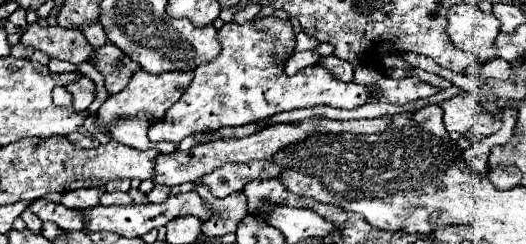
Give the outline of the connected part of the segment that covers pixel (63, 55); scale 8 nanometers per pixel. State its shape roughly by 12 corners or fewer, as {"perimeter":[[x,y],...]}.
{"perimeter":[[30,25],[20,43],[74,65],[94,51],[82,31]]}

